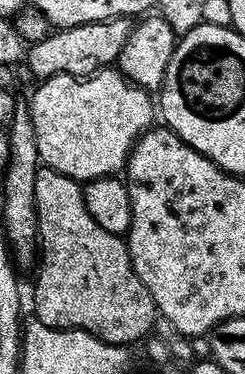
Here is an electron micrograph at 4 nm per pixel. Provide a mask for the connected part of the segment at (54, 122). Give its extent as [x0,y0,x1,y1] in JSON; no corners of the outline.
[31,66,154,182]

